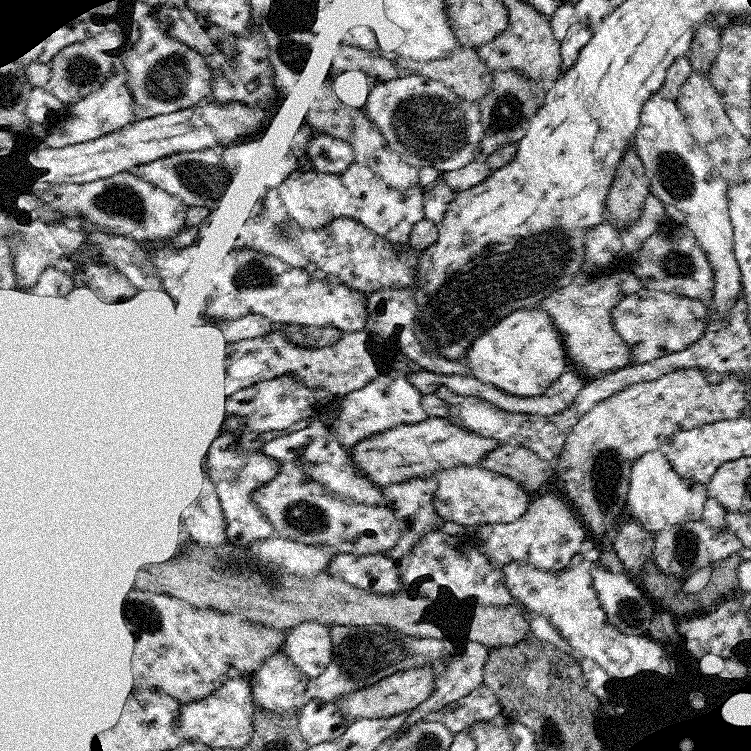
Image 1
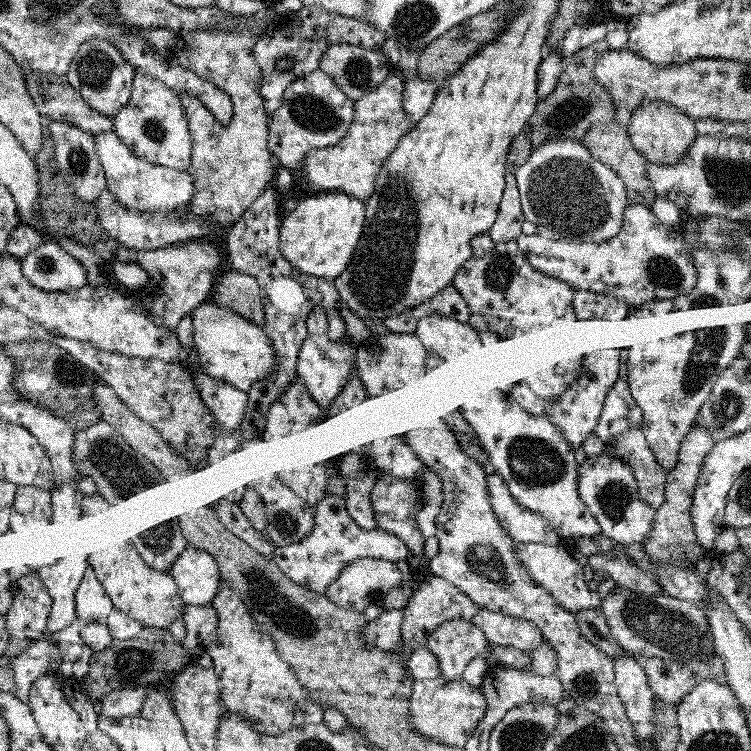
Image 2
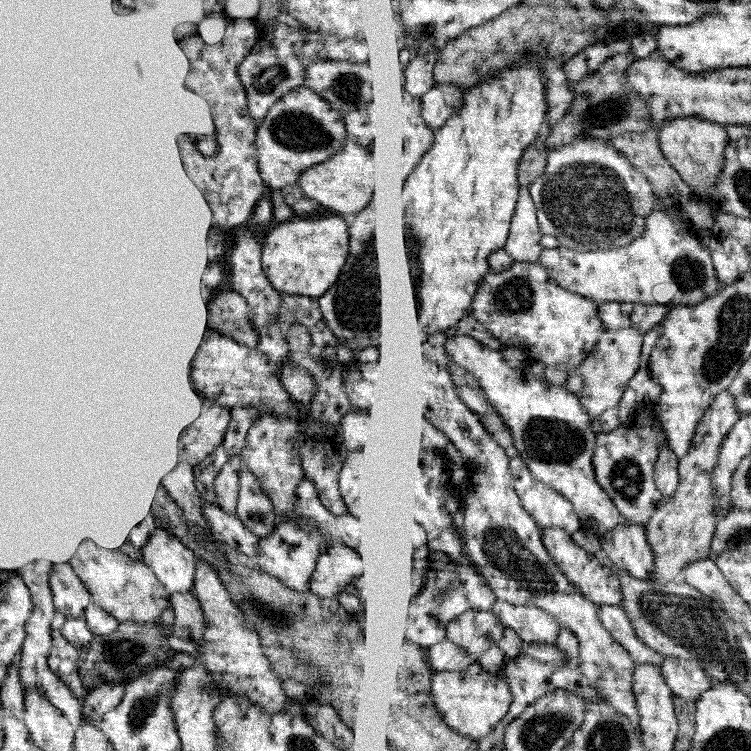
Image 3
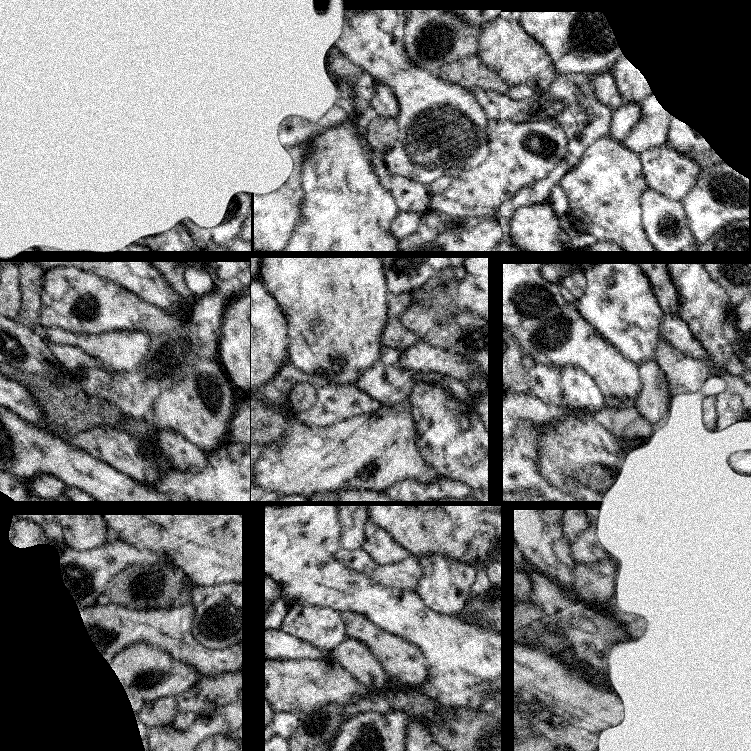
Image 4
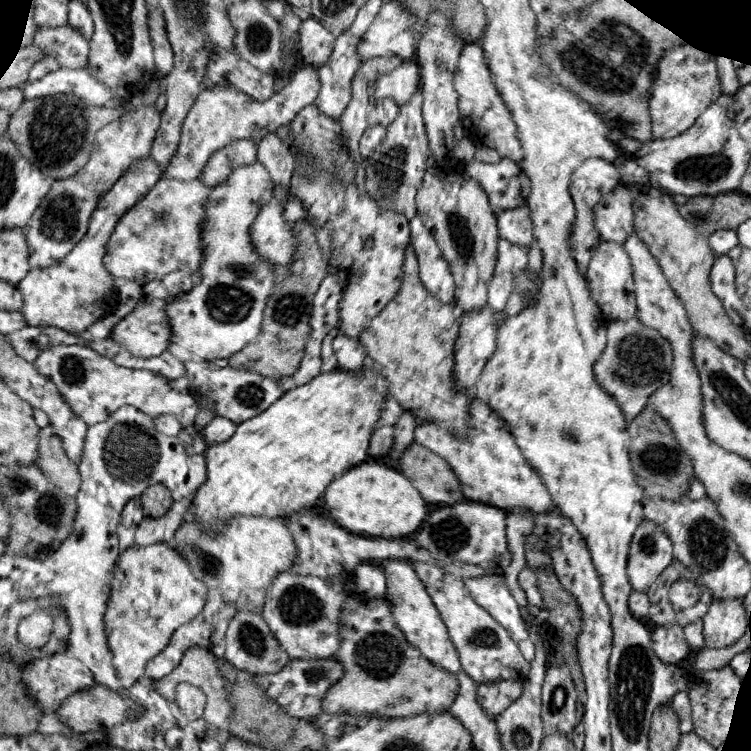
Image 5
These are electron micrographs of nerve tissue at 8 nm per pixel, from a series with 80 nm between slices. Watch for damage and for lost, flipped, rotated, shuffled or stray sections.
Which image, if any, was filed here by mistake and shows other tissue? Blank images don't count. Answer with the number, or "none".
none

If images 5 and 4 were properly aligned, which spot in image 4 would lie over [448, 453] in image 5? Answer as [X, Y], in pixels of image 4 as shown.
[267, 451]

